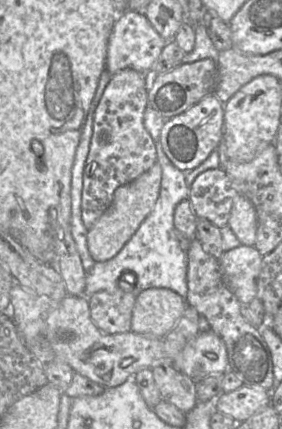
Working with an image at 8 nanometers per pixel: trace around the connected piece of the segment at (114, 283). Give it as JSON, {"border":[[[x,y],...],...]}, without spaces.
{"border":[[[149,105],[146,107],[143,117],[144,127],[155,142],[157,161],[162,170],[160,194],[155,206],[116,256],[107,261],[95,262],[91,270],[86,273],[83,293],[85,297],[99,291],[113,292],[117,288],[121,288],[120,282],[127,283],[121,289],[133,292],[135,297],[149,288],[171,289],[184,300],[187,296],[187,255],[180,248],[176,239],[174,210],[181,201],[189,198],[190,188],[186,184],[186,173],[179,170],[170,161],[160,143],[160,134],[165,121],[166,119],[152,107]]]}

